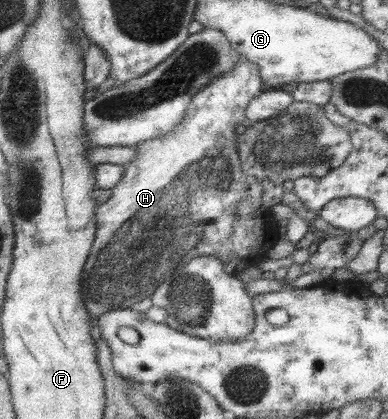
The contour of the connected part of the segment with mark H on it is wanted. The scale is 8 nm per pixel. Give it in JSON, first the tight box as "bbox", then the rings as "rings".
{"bbox":[84,57,284,320],"rings":[[[244,57],[236,67],[222,73],[196,95],[180,125],[169,134],[138,146],[138,155],[127,164],[126,175],[113,188],[108,202],[100,203],[96,211],[101,226],[84,271],[84,298],[94,320],[107,311],[129,309],[136,302],[154,296],[159,286],[168,282],[182,264],[198,256],[218,256],[234,275],[250,266],[259,266],[274,244],[284,238],[283,225],[263,209],[264,184],[244,170],[240,136],[236,130],[246,122],[252,101],[268,89],[260,65]]]}

